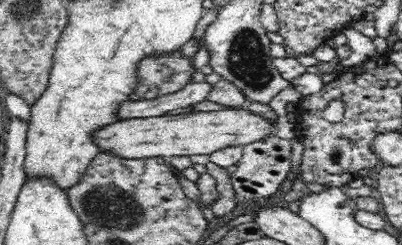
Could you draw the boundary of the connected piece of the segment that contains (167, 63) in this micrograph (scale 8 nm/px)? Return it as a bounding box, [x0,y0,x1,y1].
[135,49,198,100]

